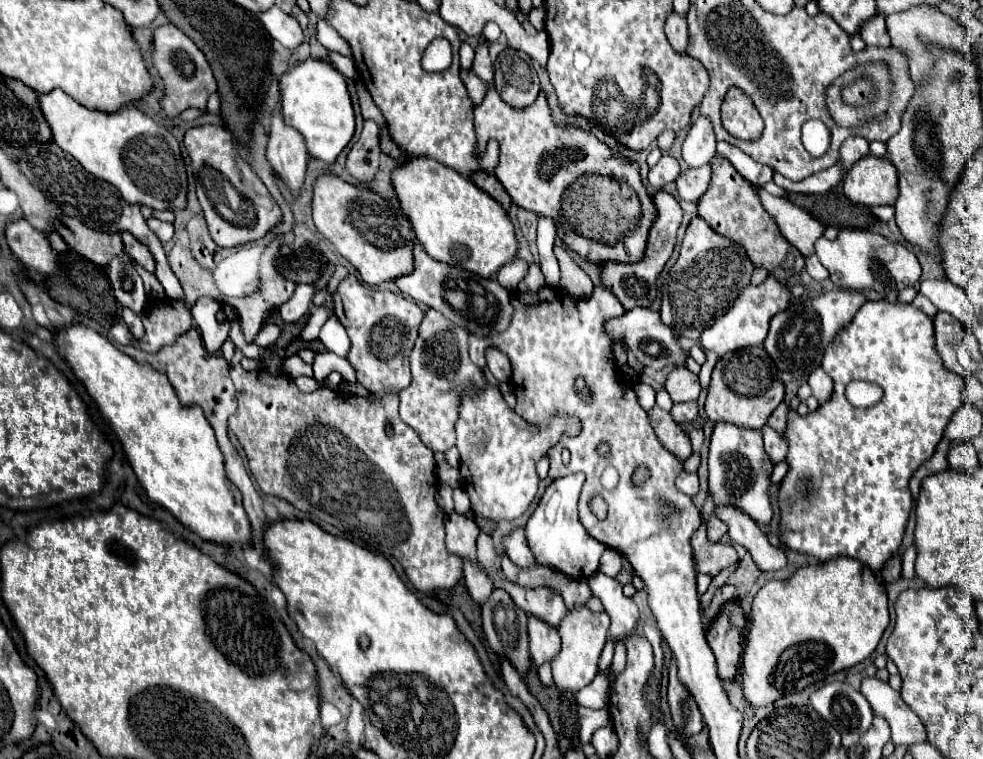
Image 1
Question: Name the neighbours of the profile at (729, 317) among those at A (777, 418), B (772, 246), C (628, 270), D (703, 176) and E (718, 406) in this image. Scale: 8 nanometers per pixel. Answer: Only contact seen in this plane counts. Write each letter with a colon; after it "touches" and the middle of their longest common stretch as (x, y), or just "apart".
A: apart
B: touches (778, 280)
C: apart
D: apart
E: touches (739, 349)

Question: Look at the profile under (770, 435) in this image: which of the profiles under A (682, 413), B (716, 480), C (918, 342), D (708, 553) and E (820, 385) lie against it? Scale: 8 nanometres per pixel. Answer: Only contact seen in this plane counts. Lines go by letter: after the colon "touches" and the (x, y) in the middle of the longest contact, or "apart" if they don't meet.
A: apart
B: touches (764, 449)
C: touches (786, 443)
D: apart
E: apart

